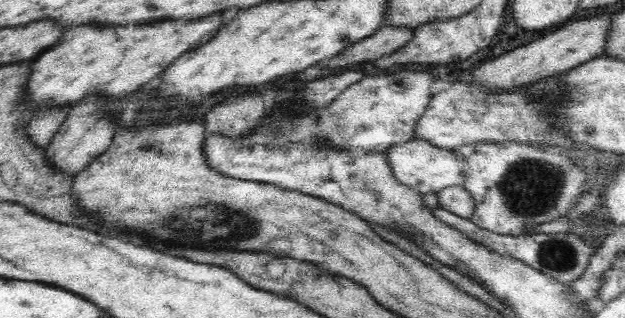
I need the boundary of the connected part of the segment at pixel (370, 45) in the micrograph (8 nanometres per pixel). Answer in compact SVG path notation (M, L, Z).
M380 27L371 37L345 47L342 53L338 53L334 57L334 61L326 66L327 68L330 67L330 69L340 69L367 61L374 62L383 55L400 49L400 47L410 42L412 38L414 38L412 29Z

